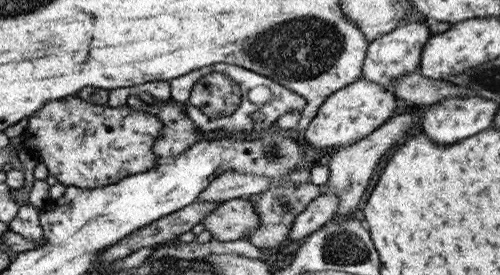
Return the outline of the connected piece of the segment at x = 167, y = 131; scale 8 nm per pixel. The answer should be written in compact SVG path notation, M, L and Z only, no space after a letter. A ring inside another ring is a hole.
M172 98L157 100L143 112L156 116L163 125L152 147L156 159L176 158L201 139L201 132L186 113L185 104Z

